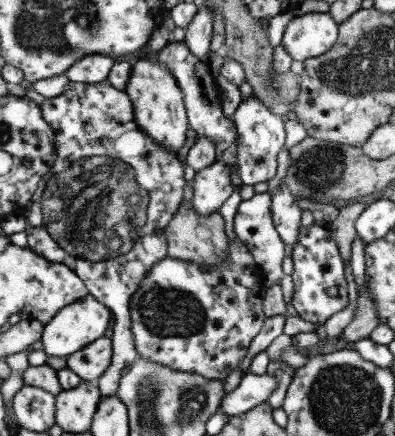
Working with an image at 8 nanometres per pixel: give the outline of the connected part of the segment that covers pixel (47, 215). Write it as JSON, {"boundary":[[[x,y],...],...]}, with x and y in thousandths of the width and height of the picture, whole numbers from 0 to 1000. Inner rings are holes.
{"boundary":[[[266,181],[253,190],[180,186],[159,216],[139,225],[114,225],[101,239],[101,245],[111,257],[114,275],[122,278],[129,294],[139,300],[144,372],[134,378],[132,394],[124,394],[111,406],[106,431],[86,447],[86,459],[71,477],[63,530],[71,541],[71,564],[89,578],[96,578],[109,592],[129,601],[167,606],[175,615],[182,615],[218,647],[228,674],[241,679],[258,697],[271,700],[291,725],[281,764],[289,794],[284,839],[246,874],[253,881],[258,915],[263,915],[276,906],[296,906],[309,865],[306,849],[316,839],[332,839],[347,826],[347,819],[354,817],[347,807],[339,778],[342,768],[334,755],[332,693],[337,693],[337,674],[352,665],[352,656],[370,640],[372,626],[387,610],[425,587],[428,557],[423,557],[418,528],[423,528],[428,514],[433,514],[433,505],[441,502],[443,491],[453,486],[453,477],[463,468],[463,454],[468,454],[463,445],[468,445],[468,422],[473,422],[468,417],[468,378],[473,376],[463,376],[463,367],[458,367],[438,342],[400,328],[385,312],[377,312],[377,305],[365,300],[365,294],[344,273],[344,243],[337,239],[324,211],[299,204],[276,181]]]}

